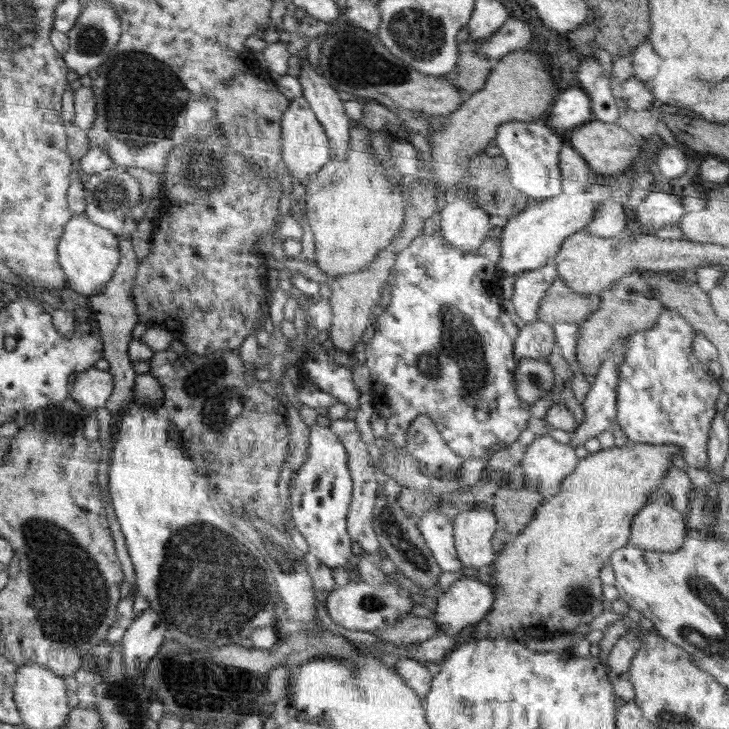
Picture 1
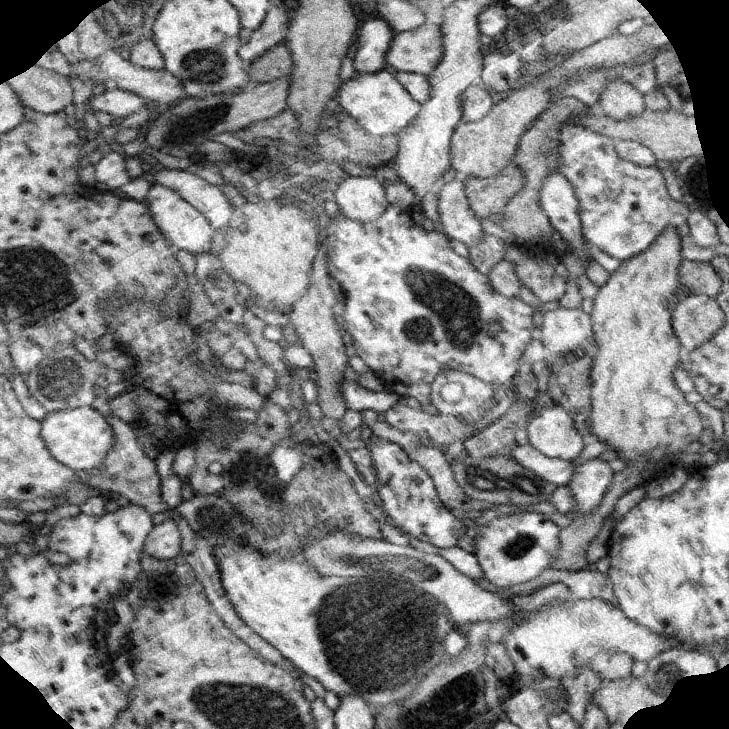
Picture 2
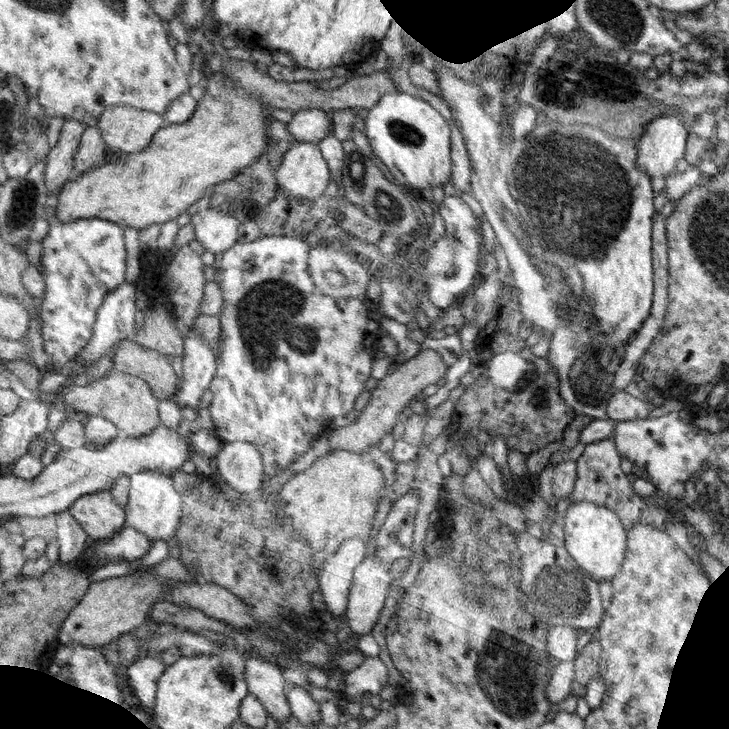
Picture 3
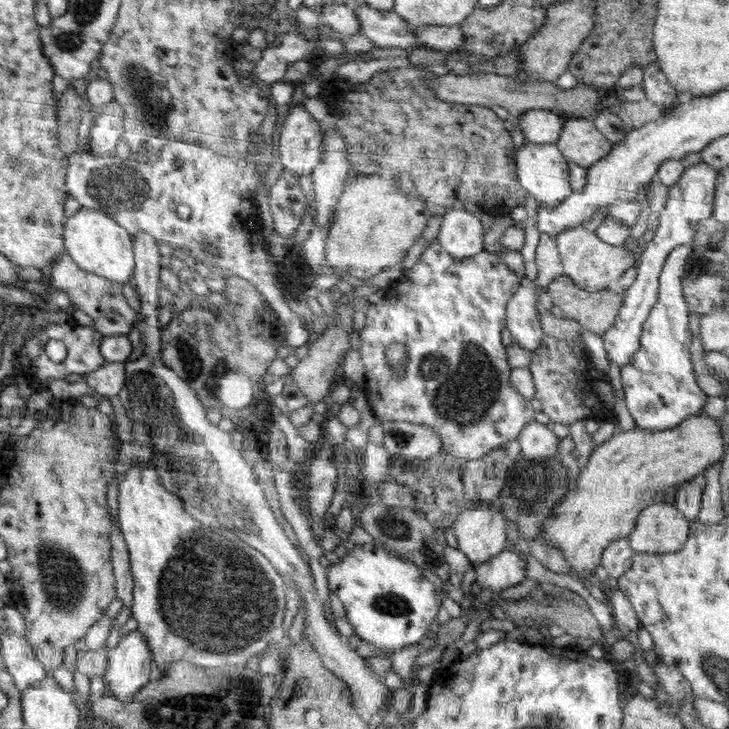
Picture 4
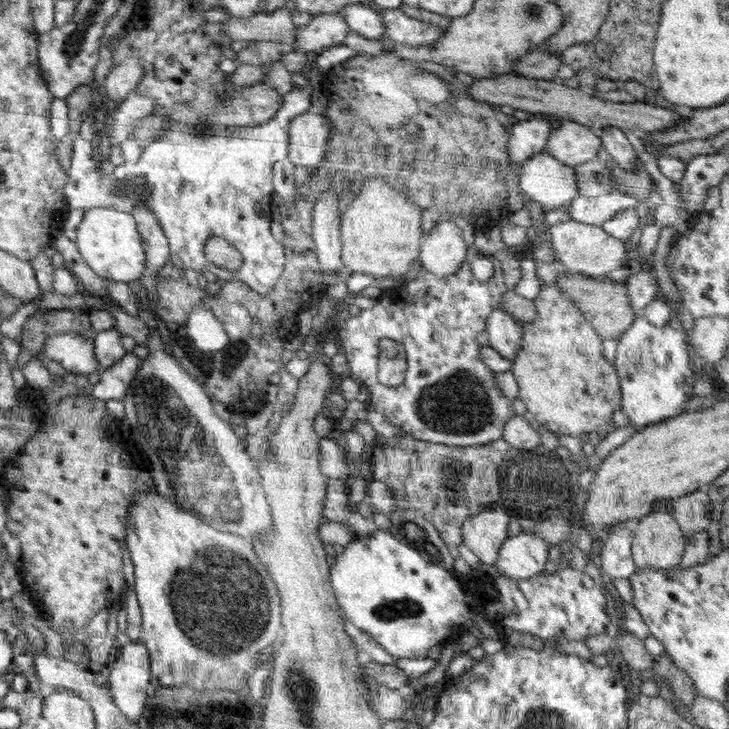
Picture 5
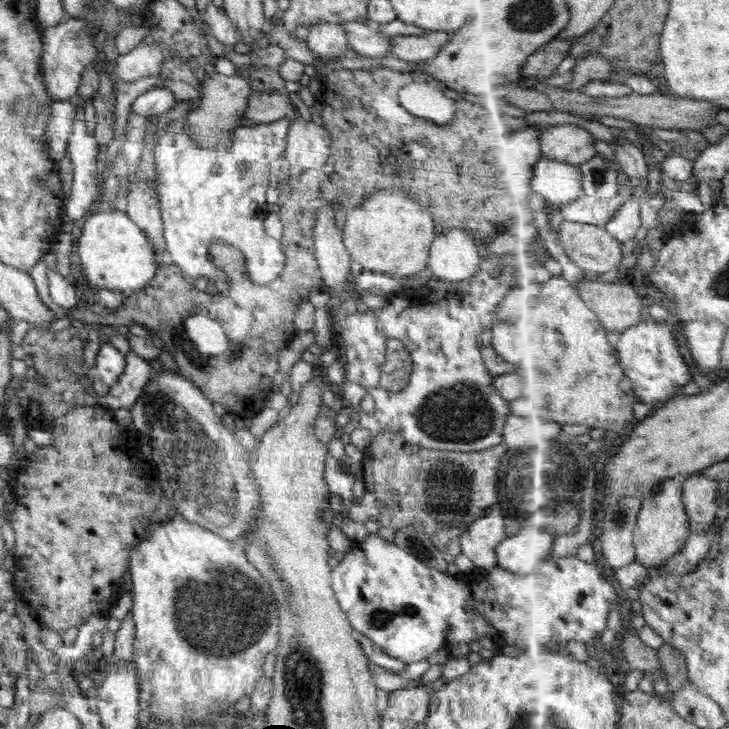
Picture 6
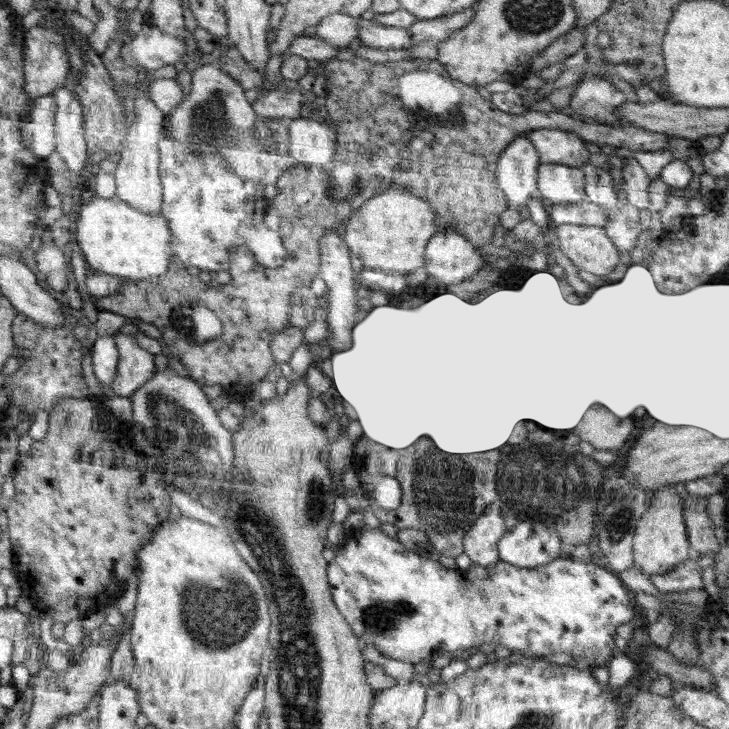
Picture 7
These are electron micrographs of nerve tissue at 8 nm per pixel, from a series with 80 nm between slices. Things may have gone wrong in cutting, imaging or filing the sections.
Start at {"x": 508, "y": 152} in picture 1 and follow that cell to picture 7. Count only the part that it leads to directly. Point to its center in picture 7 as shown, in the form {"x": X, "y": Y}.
{"x": 558, "y": 184}

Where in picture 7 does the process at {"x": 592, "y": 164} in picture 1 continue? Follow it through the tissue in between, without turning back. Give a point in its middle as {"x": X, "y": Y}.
{"x": 553, "y": 146}

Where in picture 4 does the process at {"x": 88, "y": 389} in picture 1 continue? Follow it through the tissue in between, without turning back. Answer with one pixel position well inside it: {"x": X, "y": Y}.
{"x": 108, "y": 381}

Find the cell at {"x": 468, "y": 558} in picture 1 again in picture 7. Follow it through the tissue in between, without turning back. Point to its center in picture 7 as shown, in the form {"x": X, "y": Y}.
{"x": 480, "y": 544}

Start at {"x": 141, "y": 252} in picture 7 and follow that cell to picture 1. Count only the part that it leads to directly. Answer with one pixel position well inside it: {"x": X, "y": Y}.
{"x": 92, "y": 254}

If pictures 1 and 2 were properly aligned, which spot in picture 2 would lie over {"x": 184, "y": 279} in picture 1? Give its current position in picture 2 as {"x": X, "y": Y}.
{"x": 169, "y": 405}

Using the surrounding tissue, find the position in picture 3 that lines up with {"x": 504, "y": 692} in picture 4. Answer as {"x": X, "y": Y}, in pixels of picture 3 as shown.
{"x": 320, "y": 17}

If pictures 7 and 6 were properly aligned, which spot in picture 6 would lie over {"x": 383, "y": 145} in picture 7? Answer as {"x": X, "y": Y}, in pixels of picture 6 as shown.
{"x": 381, "y": 152}

